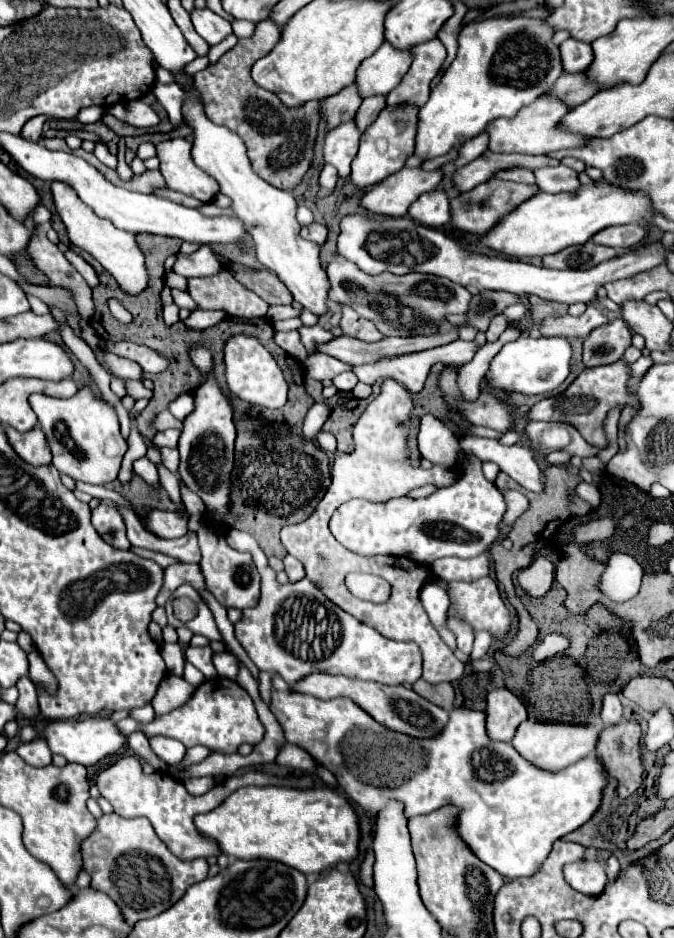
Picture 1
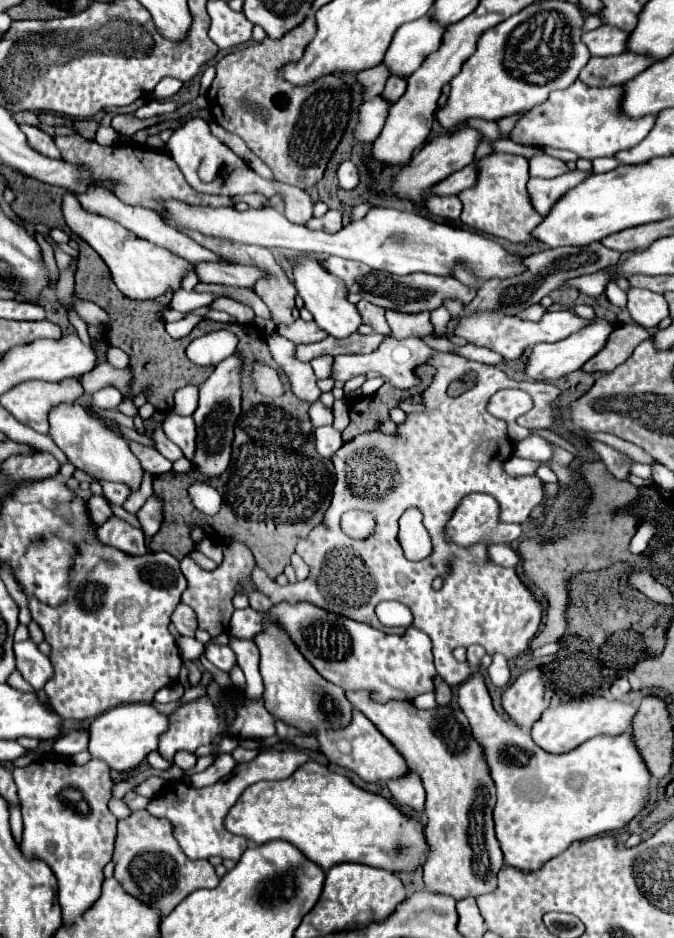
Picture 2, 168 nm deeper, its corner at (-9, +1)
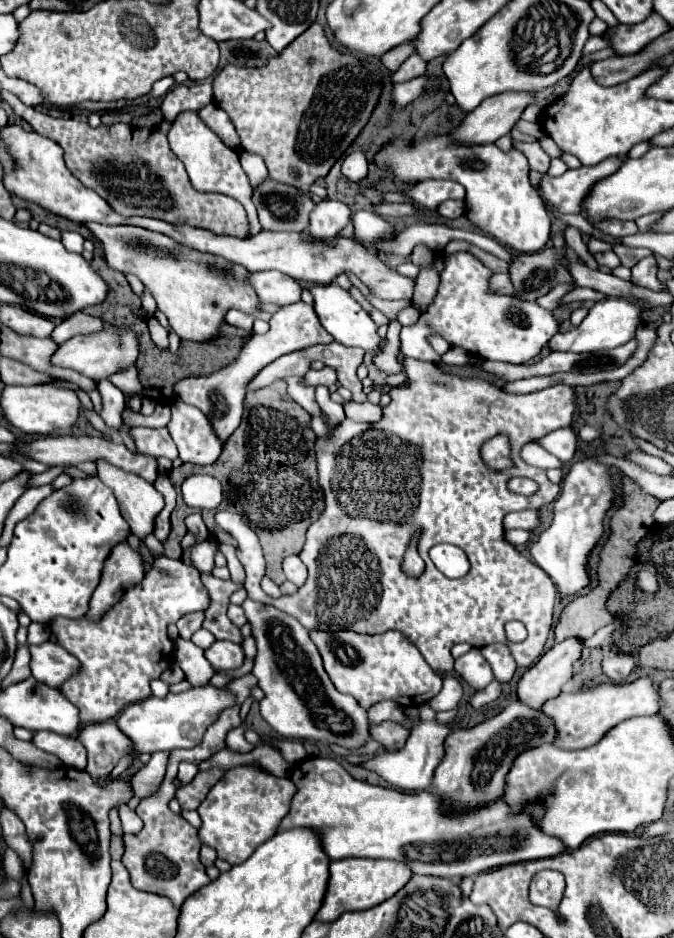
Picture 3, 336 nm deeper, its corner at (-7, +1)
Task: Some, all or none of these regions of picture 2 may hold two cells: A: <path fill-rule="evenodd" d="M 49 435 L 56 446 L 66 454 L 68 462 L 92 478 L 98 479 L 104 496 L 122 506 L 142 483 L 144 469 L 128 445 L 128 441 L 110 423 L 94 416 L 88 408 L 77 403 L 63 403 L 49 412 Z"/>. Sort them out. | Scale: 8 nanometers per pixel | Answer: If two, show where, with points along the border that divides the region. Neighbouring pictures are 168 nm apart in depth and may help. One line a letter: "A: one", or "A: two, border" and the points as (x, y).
A: two, border (98, 479), (121, 482), (131, 492)

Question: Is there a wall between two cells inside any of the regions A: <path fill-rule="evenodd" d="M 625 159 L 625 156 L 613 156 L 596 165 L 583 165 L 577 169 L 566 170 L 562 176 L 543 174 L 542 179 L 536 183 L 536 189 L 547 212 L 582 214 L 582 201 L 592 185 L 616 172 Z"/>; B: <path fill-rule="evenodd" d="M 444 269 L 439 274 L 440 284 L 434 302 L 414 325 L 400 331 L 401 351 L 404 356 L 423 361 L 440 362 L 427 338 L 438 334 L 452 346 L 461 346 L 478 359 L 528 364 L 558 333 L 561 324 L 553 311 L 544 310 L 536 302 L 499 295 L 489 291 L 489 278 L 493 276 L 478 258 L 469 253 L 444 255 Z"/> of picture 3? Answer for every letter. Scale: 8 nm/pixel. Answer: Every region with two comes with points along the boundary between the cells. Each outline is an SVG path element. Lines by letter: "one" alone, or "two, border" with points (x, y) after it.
A: one
B: one

